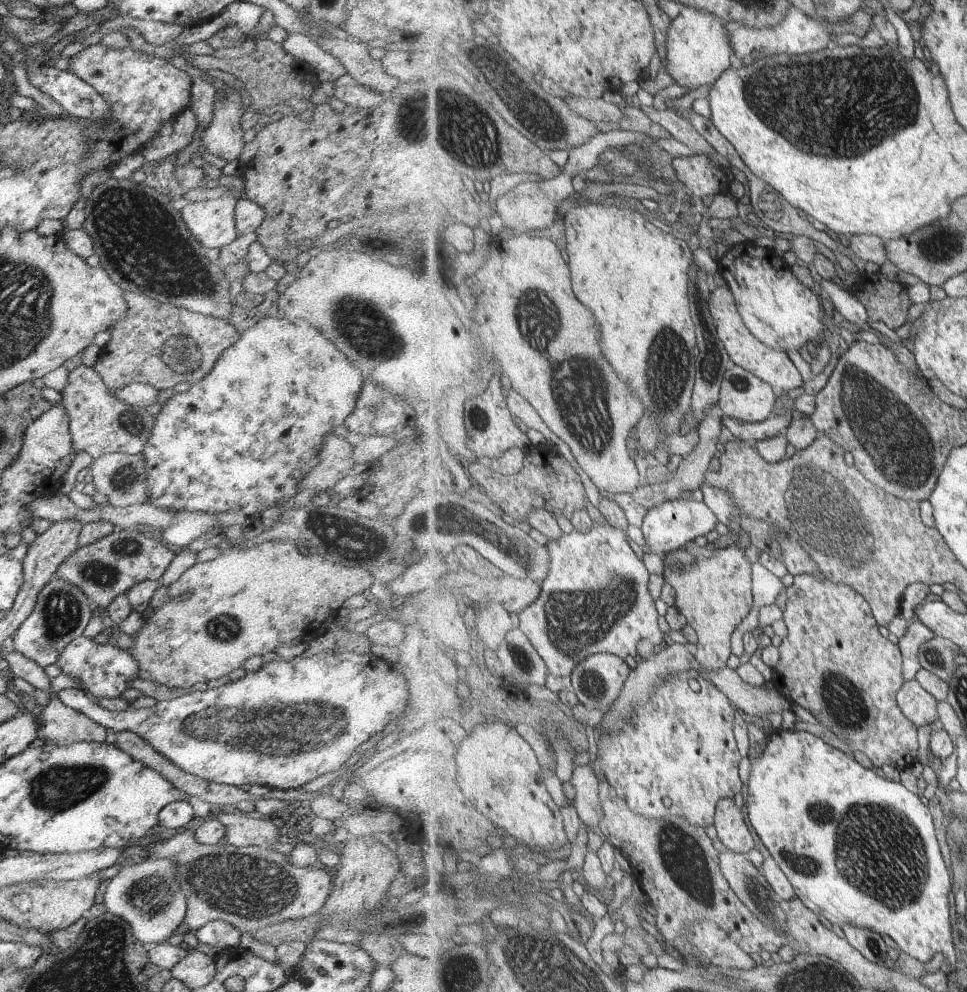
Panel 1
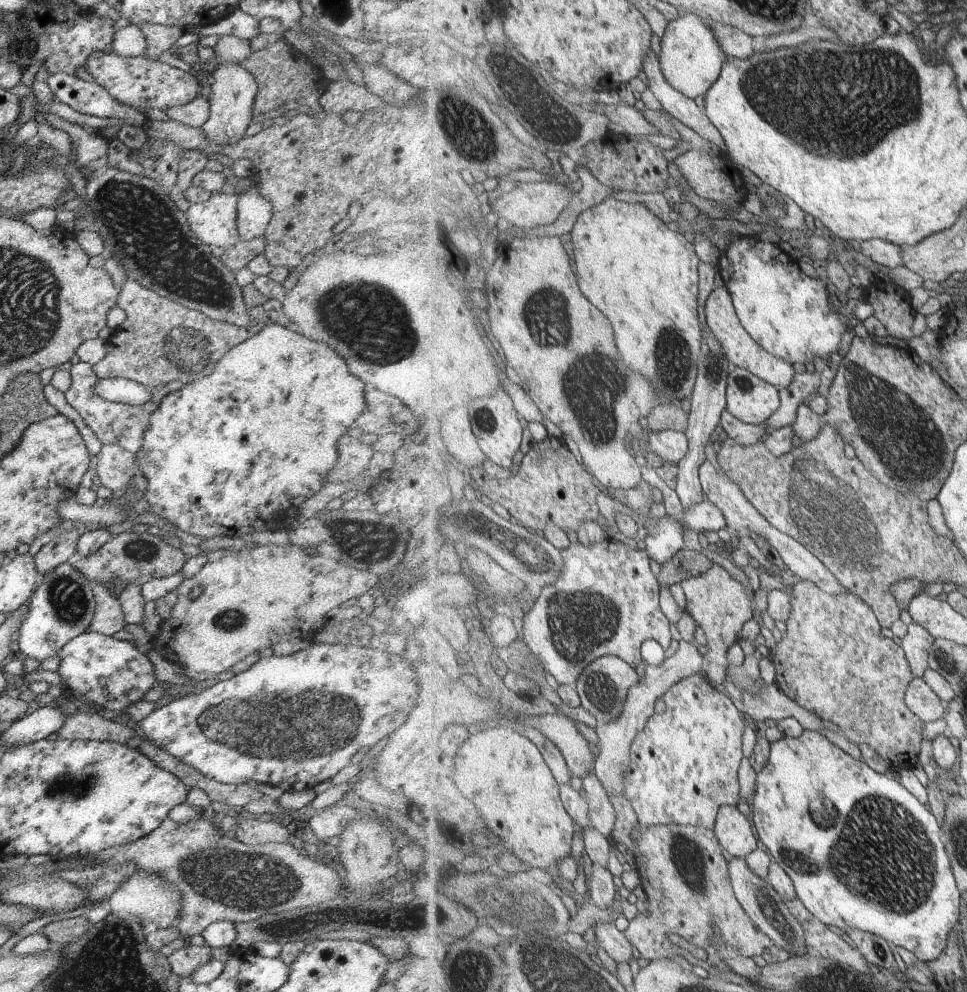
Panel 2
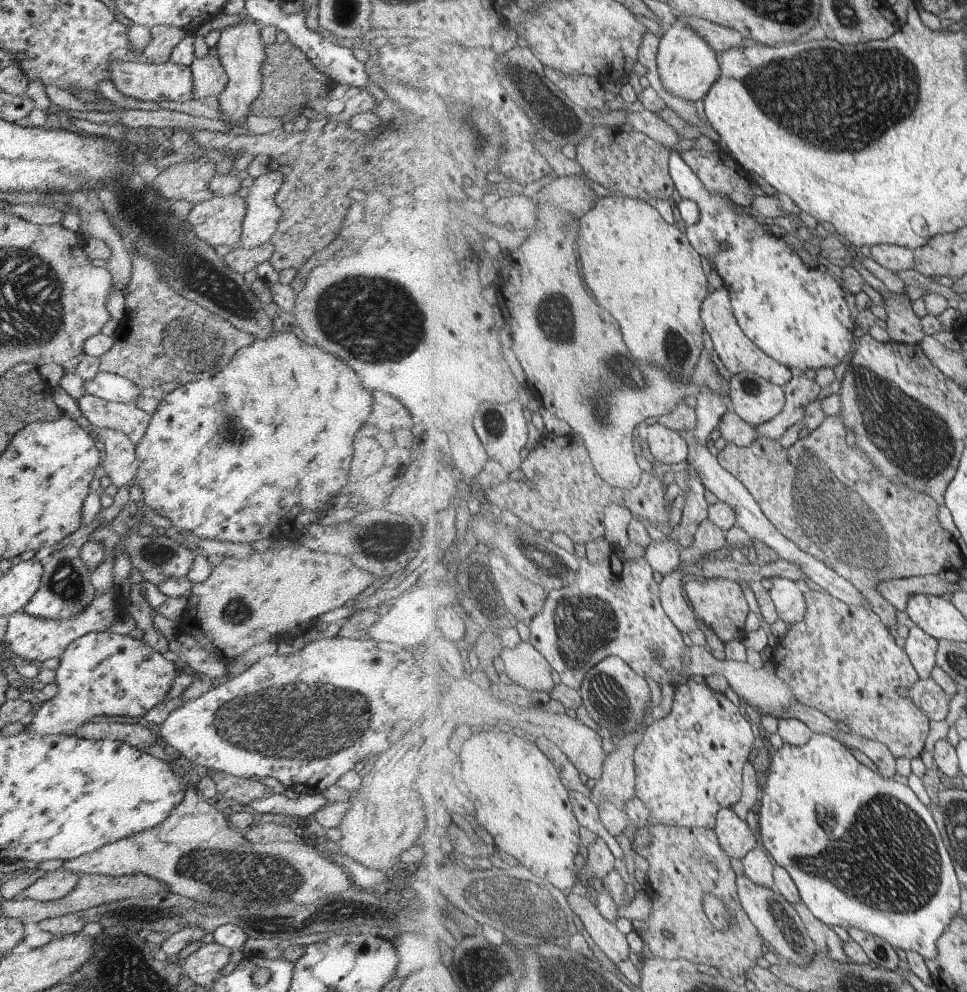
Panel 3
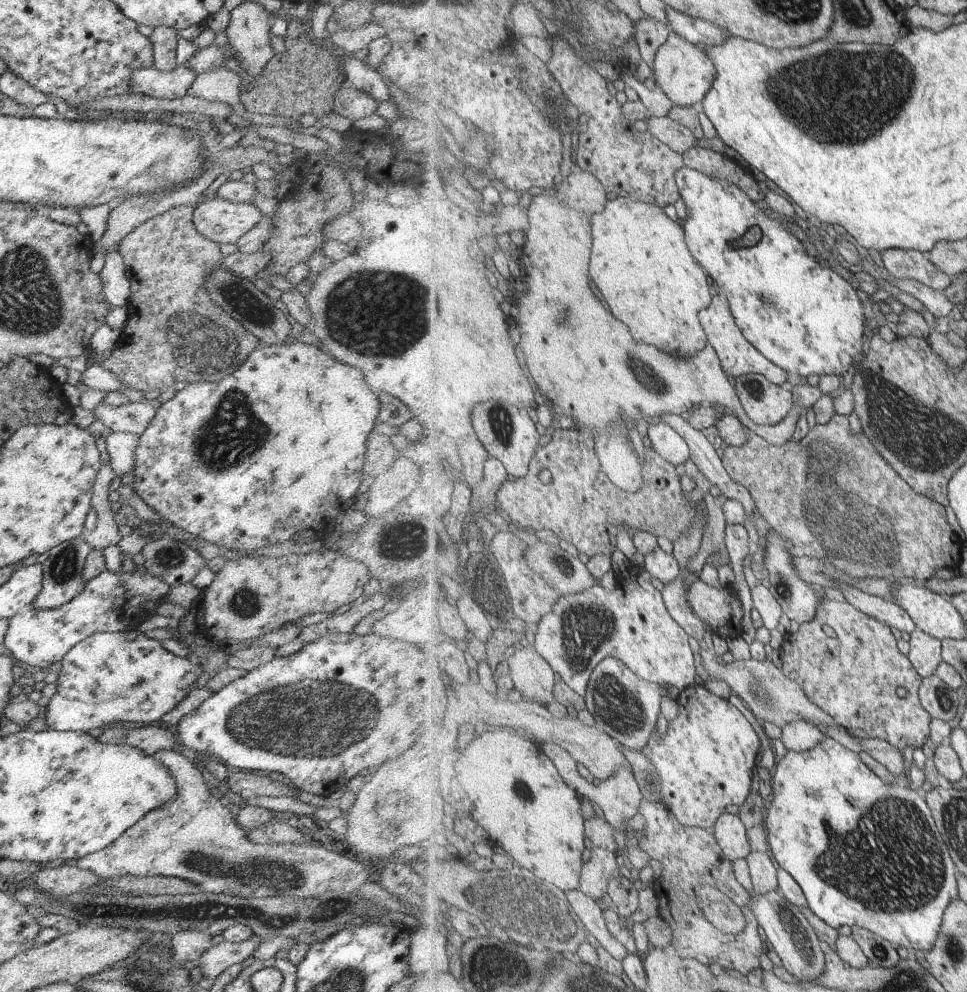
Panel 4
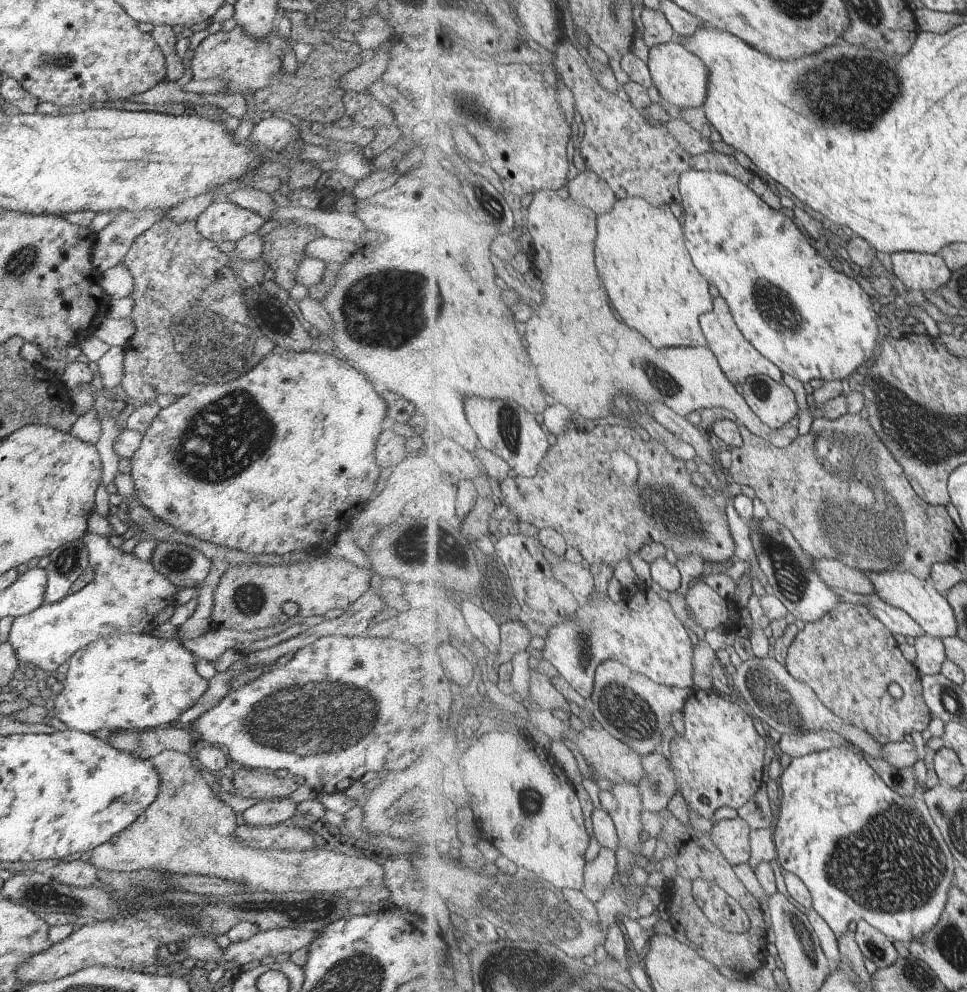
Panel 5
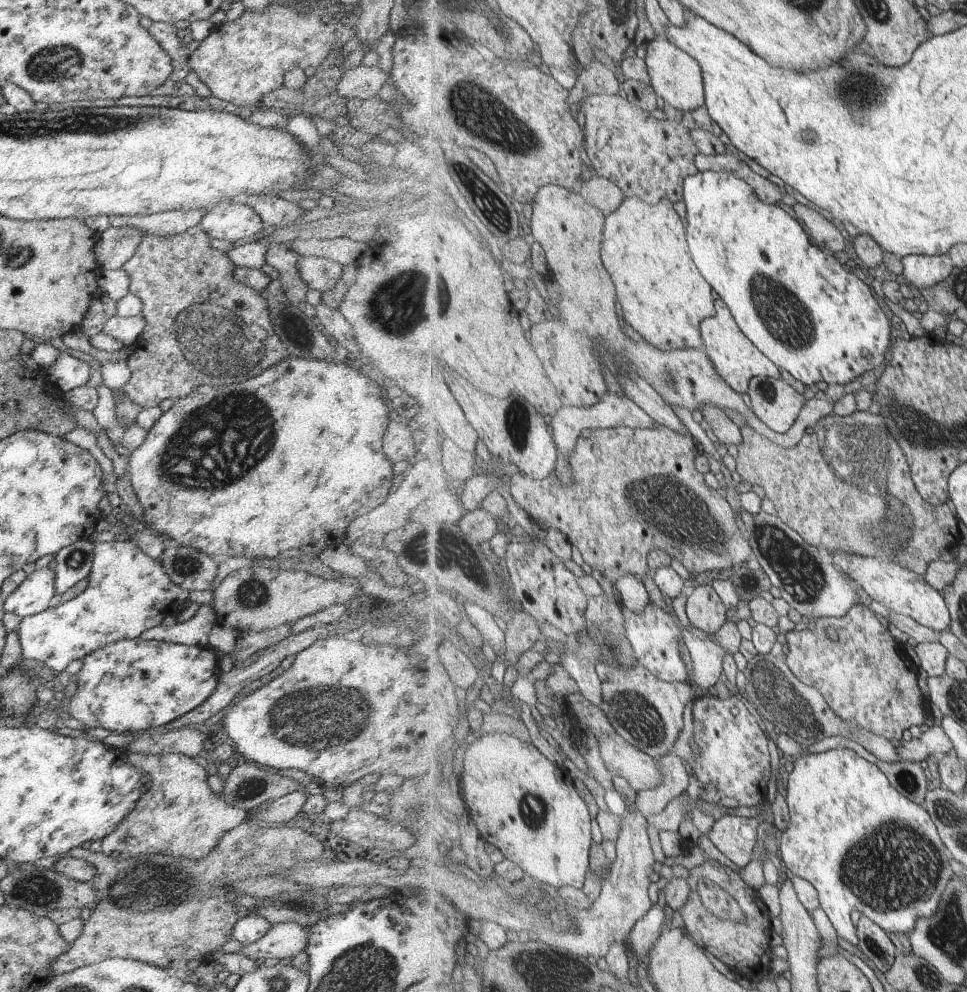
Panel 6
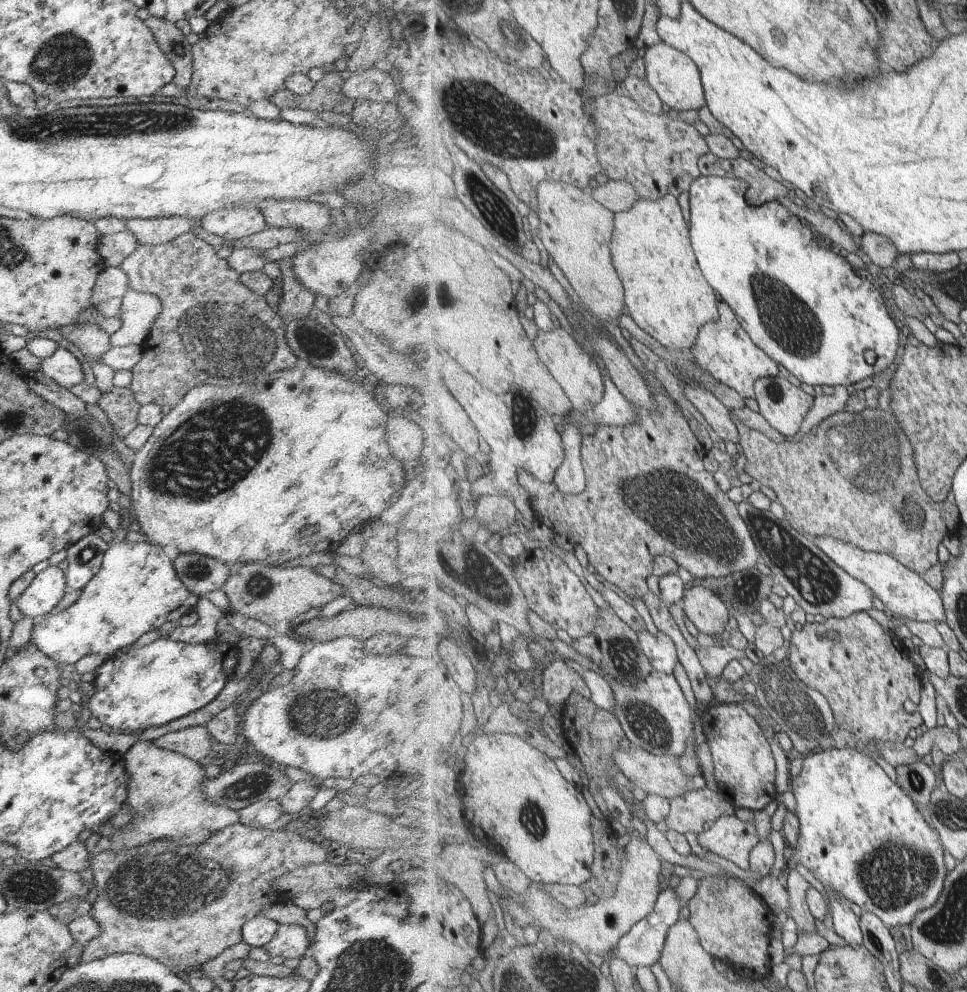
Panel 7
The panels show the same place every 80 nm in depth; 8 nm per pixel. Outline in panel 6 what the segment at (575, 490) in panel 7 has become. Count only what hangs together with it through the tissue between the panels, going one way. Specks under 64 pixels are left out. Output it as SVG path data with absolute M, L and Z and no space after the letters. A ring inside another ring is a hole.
M607 391L607 394L603 394L603 398L597 404L593 404L593 406L587 408L562 406L557 410L557 414L549 417L549 427L553 428L554 437L558 444L559 456L562 459L562 463L555 470L556 477L561 483L570 484L571 472L567 470L569 465L566 461L574 454L577 442L579 442L579 436L586 434L587 431L619 426L627 428L629 426L631 428L651 428L654 427L654 424L655 420L652 416L649 416L636 402L633 402L625 394L618 396L612 391Z

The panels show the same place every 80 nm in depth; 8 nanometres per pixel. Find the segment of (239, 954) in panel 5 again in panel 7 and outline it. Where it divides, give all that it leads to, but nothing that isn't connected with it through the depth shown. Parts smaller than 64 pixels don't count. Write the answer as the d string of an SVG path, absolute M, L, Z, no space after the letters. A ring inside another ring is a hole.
M291 923L279 925L273 940L261 948L265 949L270 956L282 956L285 959L301 957L309 944L305 927Z

